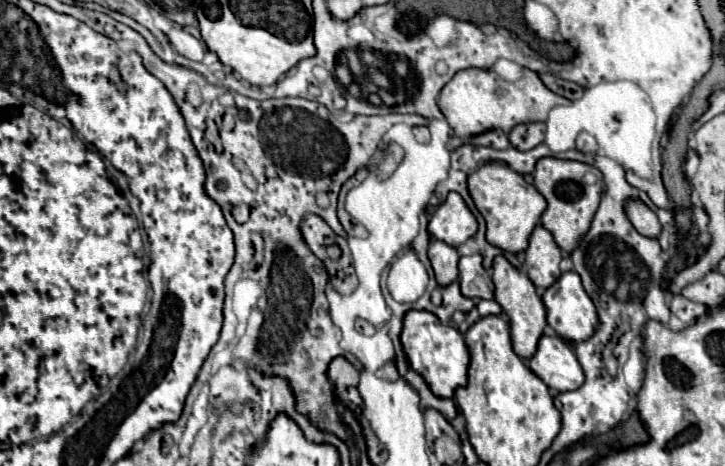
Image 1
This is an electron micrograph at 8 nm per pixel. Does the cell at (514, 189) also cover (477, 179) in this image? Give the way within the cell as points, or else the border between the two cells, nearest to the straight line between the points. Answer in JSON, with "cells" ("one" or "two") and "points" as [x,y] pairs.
{"cells":"one","points":[[485,187]]}

